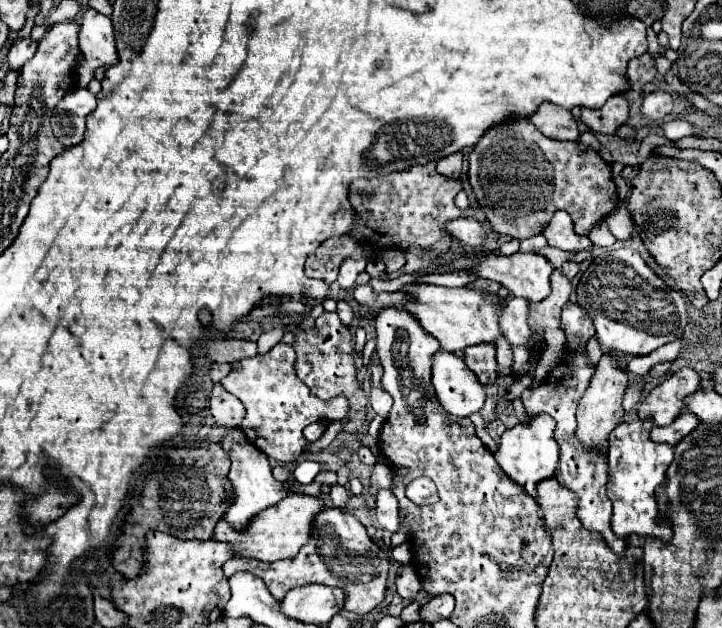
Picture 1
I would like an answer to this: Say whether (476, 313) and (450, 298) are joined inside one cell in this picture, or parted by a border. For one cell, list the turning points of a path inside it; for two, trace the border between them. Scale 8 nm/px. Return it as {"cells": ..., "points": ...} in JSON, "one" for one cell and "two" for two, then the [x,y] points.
{"cells":"one","points":[[473,313]]}

